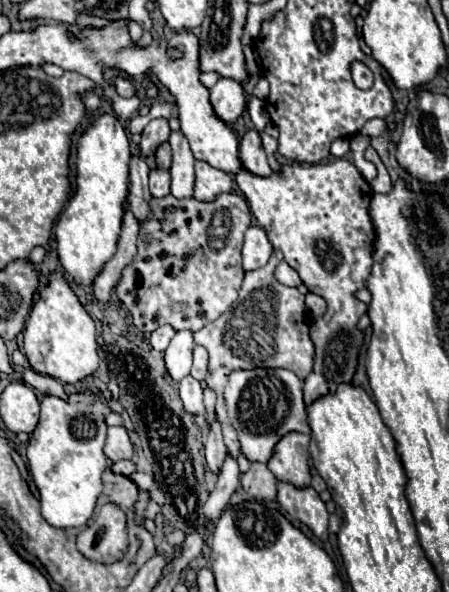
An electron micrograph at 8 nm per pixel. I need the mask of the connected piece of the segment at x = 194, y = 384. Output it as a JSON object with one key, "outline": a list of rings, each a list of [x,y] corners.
{"outline":[[[188,375],[180,381],[180,399],[182,399],[186,411],[190,411],[192,415],[204,413],[202,387],[200,387],[200,381],[196,381],[192,375]]]}

